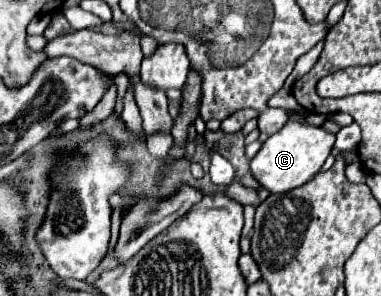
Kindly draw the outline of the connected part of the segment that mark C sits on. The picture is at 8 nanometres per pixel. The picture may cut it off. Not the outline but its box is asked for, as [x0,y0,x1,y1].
[249,120,335,194]

